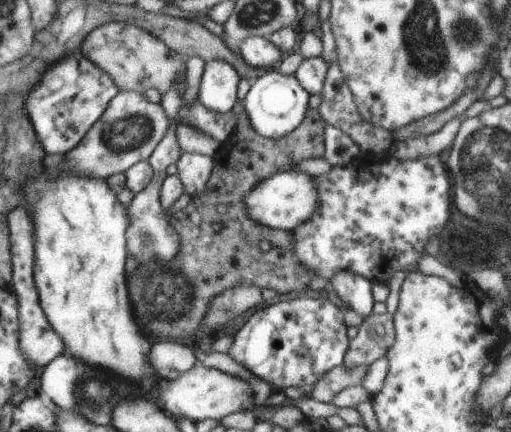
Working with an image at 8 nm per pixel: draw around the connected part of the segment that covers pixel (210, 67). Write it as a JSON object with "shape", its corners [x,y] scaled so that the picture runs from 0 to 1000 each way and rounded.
{"shape":[[[399,144],[384,227],[417,259],[448,259],[462,236],[460,208],[470,178],[444,144]]]}

